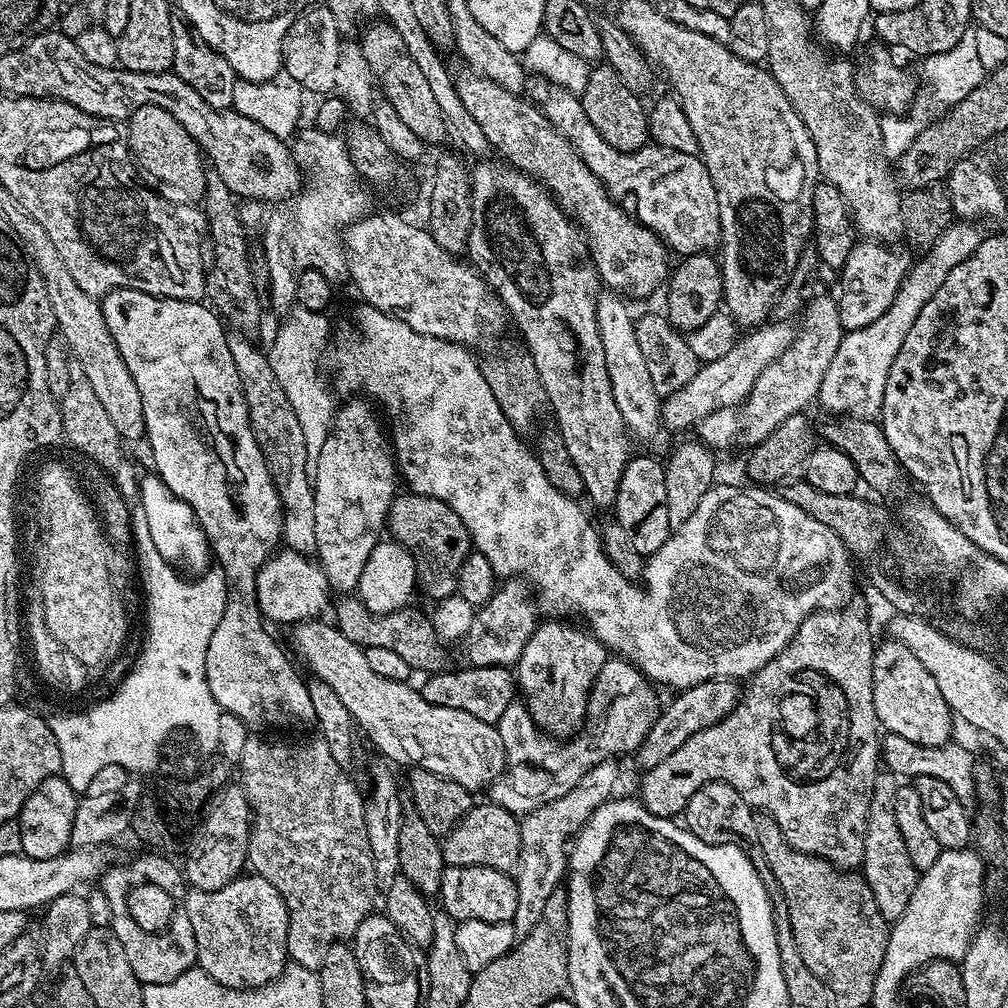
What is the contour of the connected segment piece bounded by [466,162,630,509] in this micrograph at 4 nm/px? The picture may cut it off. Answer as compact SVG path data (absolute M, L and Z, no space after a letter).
M488 162L477 163L480 165L470 172L472 221L467 259L484 277L488 287L500 297L511 323L513 320L517 330L524 335L523 347L531 356L544 393L548 395L550 412L552 408L556 415L555 427L581 475L583 495L592 499L598 507L611 509L616 502L618 482L630 459L630 436L614 402L610 378L607 376L606 357L596 325L598 277L588 245L582 239L573 217L532 177L504 162L484 163Z

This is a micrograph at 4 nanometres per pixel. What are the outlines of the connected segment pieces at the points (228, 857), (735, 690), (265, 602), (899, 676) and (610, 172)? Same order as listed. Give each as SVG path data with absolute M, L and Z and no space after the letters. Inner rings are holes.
M239 783L227 784L217 788L212 795L206 809L206 819L192 833L183 853L187 887L197 892L220 890L222 886L234 882L248 864L248 835L253 828L252 808Z
M732 678L707 680L698 686L690 686L677 691L673 695L676 697L665 708L663 705L659 709L657 718L650 726L646 738L634 753L634 759L640 770L658 766L658 762L670 758L670 754L674 754L674 750L678 750L678 746L682 746L682 742L686 742L686 738L698 734L698 730L702 730L706 726L714 726L722 718L729 716L742 695L741 685L736 684L739 683Z
M291 550L277 551L267 562L263 564L256 574L256 597L260 607L260 615L265 621L276 624L288 624L294 626L299 622L310 620L321 615L320 611L328 604L330 589L326 574L321 570L319 563L311 555Z
M884 638L871 653L870 683L874 698L872 711L885 733L893 732L921 746L942 746L951 741L953 713L942 698L934 677L917 658L898 640Z
M533 79L527 85L526 92L533 104L544 113L545 118L574 146L582 162L604 183L608 195L625 209L634 211L635 219L645 224L652 233L660 237L673 253L680 252L681 257L692 256L696 252L708 252L720 244L720 215L718 214L718 198L714 190L714 182L706 170L704 161L699 155L678 154L665 148L645 146L633 152L614 150L600 134L590 126L590 118L586 118L586 110L582 110L579 95L567 88L559 88L546 80Z

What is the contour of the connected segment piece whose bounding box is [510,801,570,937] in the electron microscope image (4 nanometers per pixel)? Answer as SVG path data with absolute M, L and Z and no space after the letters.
M556 803L538 806L520 820L520 865L517 866L514 879L518 890L518 910L510 923L516 928L517 937L527 934L542 918L546 902L556 888L561 887L566 876L570 840L564 837L564 828L556 824Z

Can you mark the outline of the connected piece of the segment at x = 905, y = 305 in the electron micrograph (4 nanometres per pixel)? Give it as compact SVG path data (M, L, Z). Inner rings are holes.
M972 222L949 224L948 229L932 243L931 248L921 255L924 257L909 267L898 294L894 294L894 302L890 302L890 310L886 310L882 318L870 322L870 326L862 326L862 330L845 332L838 346L838 354L834 354L834 362L830 362L826 378L822 378L818 404L836 412L832 414L843 414L848 418L872 418L879 413L890 366L894 366L894 358L898 350L902 350L902 342L906 334L910 334L914 318L918 318L918 314L922 314L922 306L926 306L926 302L930 302L930 298L938 294L950 270L966 262L966 258L970 258L978 250L982 232L975 226L977 225Z

